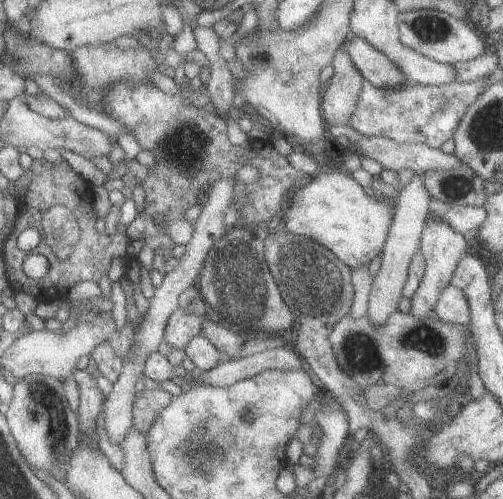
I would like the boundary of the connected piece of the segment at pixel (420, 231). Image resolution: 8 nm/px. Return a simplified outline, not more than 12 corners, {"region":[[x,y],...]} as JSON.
{"region":[[424,174],[400,191],[369,315],[384,325],[400,301],[433,198]]}

